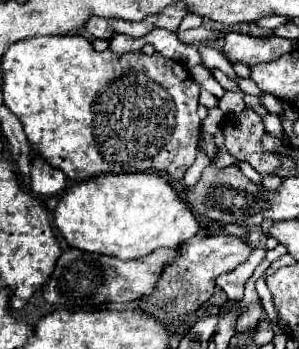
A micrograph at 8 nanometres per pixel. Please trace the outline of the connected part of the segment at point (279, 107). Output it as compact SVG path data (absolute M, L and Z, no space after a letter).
M263 94L263 96L261 96L261 102L263 102L263 106L265 106L271 114L277 114L277 116L283 114L283 104L279 102L279 98L275 98L275 96L271 96L271 94Z

